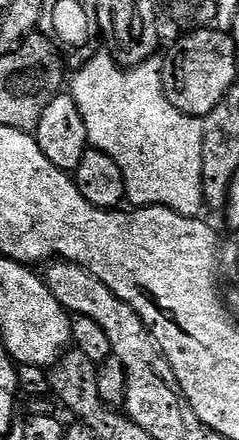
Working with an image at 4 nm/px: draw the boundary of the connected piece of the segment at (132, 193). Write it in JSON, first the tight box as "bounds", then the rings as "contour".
{"bounds":[68,50,204,217],"contour":[[[98,50],[73,75],[74,81],[68,84],[69,95],[74,97],[80,118],[84,118],[90,144],[108,154],[108,158],[120,166],[126,183],[126,200],[134,206],[161,206],[185,216],[201,217],[204,212],[200,178],[202,122],[199,117],[176,110],[176,106],[168,102],[162,89],[159,61],[152,59],[134,67],[123,67],[114,61],[109,51]]]}

